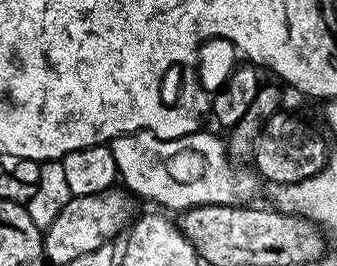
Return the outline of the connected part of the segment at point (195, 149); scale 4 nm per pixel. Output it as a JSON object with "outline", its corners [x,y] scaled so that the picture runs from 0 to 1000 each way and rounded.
{"outline":[[[614,485],[585,489],[531,523],[496,526],[436,492],[395,496],[347,511],[323,549],[341,586],[347,654],[368,707],[404,744],[454,756],[472,767],[463,774],[496,793],[513,786],[519,801],[537,801],[552,786],[608,771],[730,771],[748,759],[745,748],[763,726],[766,662],[748,639],[724,647],[685,624],[691,605],[665,519],[614,496]]]}

